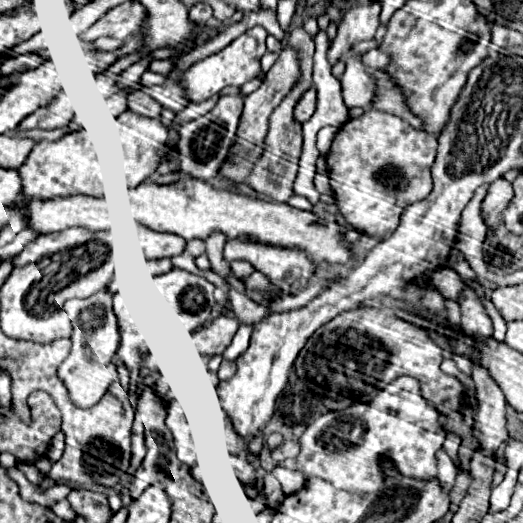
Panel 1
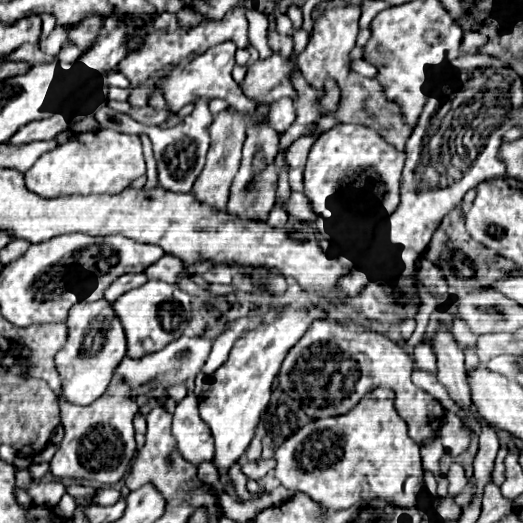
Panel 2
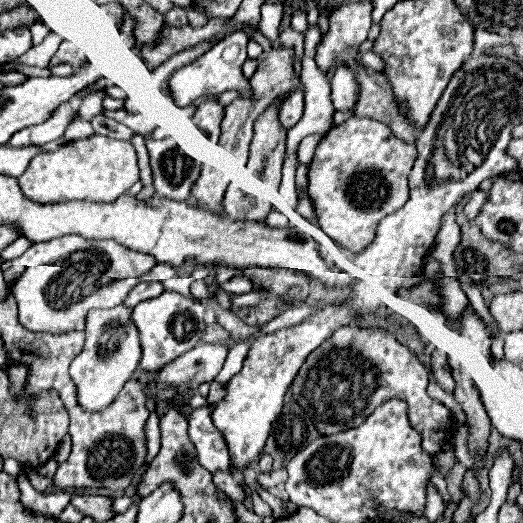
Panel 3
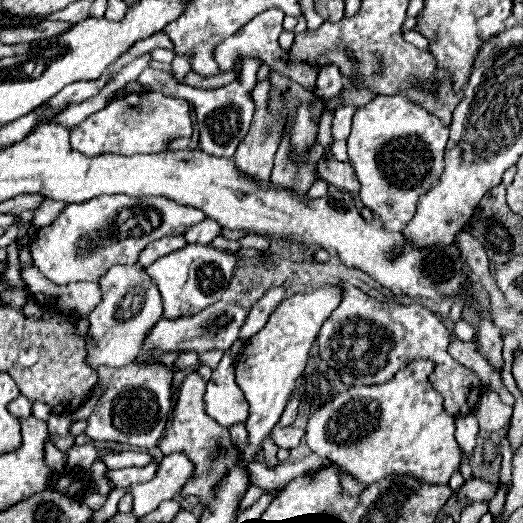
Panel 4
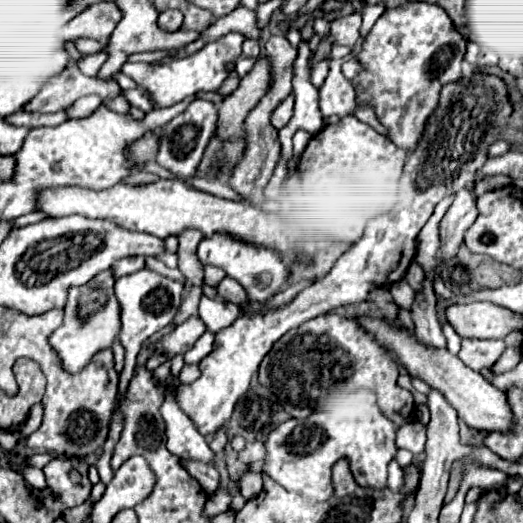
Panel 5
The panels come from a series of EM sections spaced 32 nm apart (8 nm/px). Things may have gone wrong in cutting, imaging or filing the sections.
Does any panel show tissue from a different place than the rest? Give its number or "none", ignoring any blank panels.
none

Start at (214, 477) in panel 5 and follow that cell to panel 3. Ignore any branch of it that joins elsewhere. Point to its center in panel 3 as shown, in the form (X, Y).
(226, 482)

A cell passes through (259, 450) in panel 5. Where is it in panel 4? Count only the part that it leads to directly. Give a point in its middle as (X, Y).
(287, 438)

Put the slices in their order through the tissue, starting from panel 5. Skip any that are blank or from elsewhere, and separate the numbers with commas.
5, 1, 3, 2, 4

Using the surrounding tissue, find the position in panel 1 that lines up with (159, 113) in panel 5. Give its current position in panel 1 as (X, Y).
(186, 112)

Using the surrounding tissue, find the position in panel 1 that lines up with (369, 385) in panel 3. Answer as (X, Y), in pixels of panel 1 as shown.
(376, 364)

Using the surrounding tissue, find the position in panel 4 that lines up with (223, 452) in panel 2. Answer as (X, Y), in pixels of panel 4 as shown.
(257, 418)

